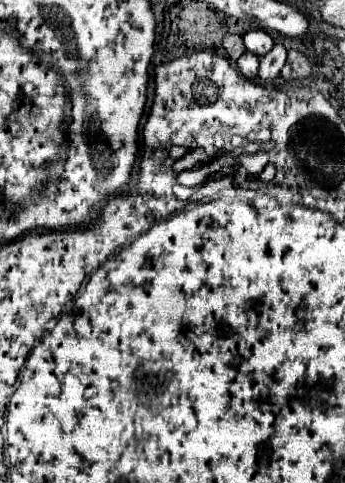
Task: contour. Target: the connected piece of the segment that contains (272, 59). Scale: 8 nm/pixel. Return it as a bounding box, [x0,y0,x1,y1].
[258,45,286,83]

